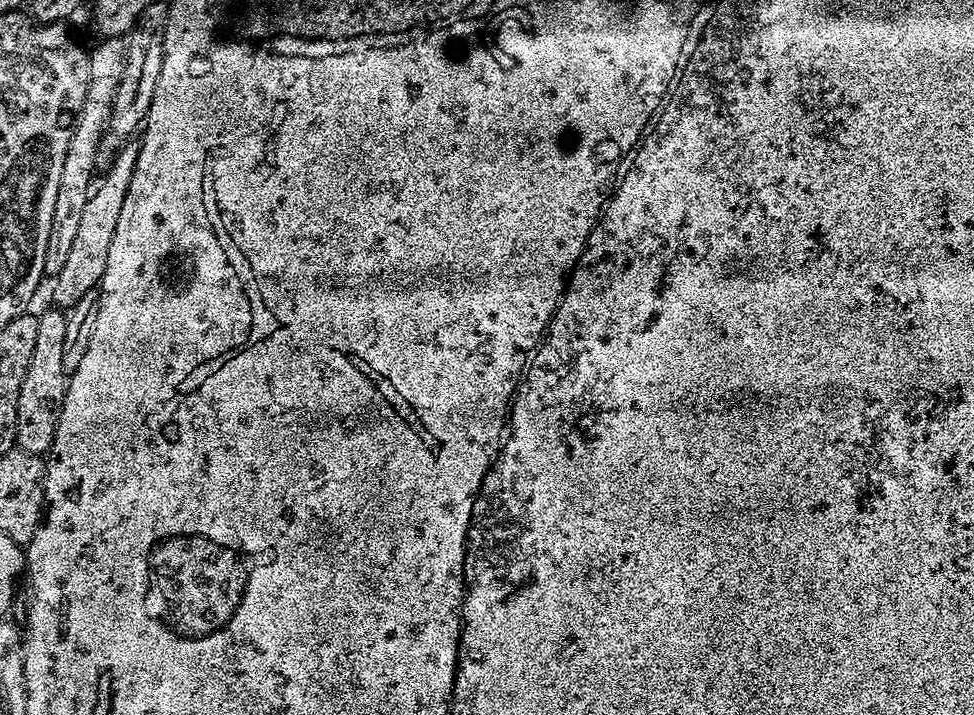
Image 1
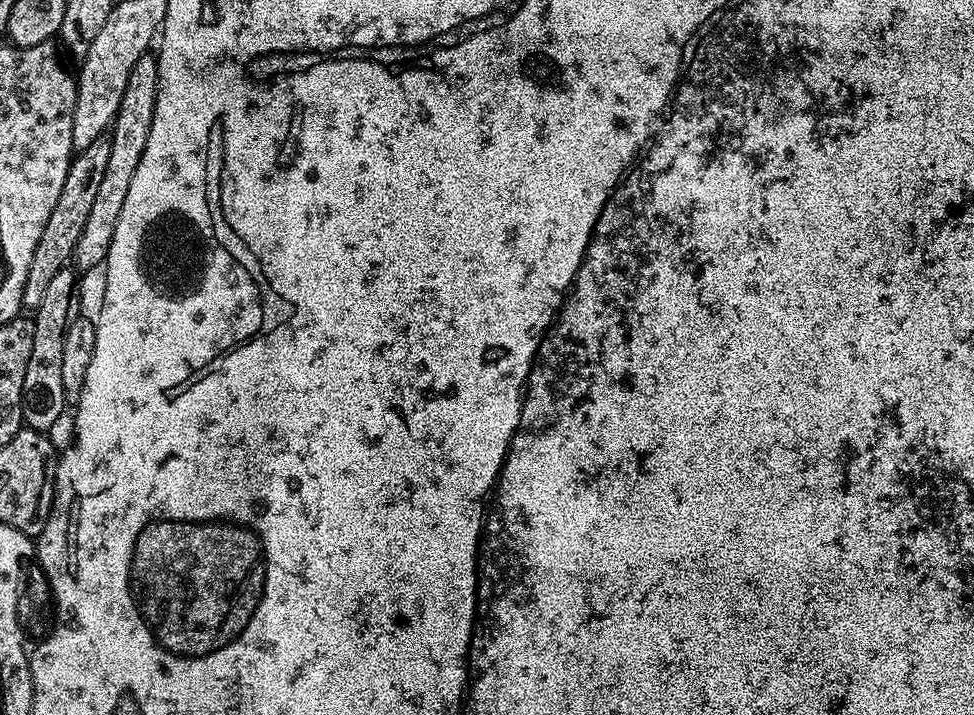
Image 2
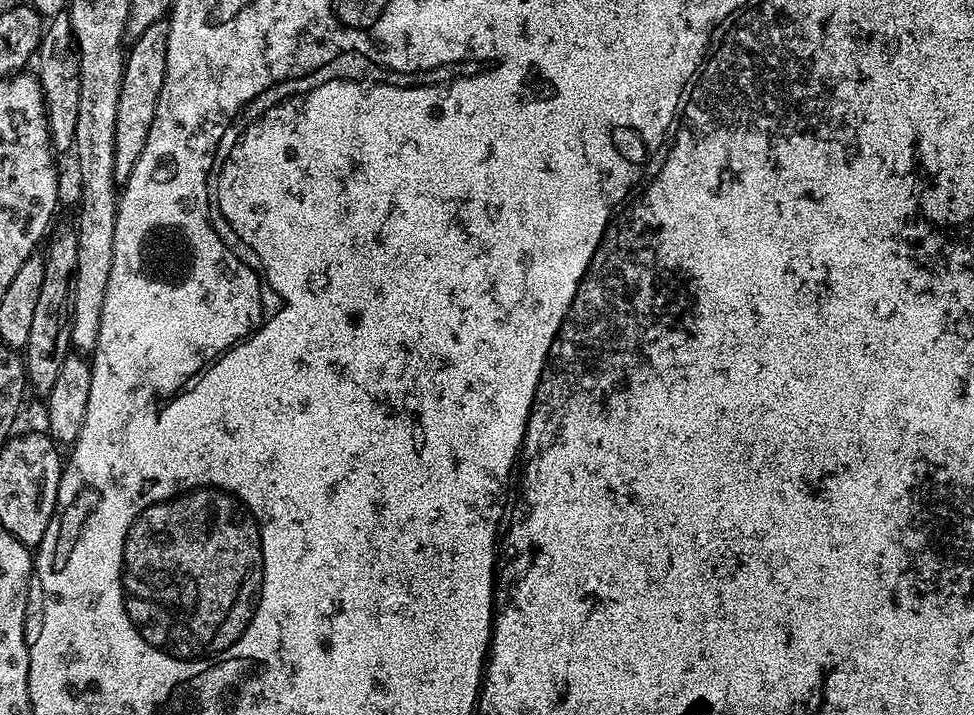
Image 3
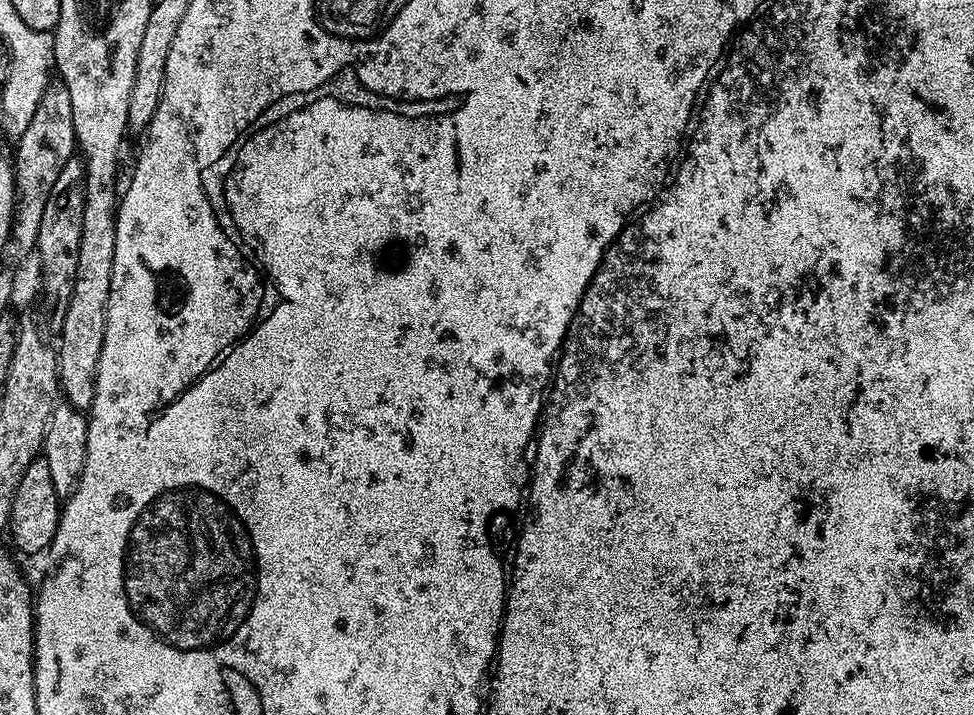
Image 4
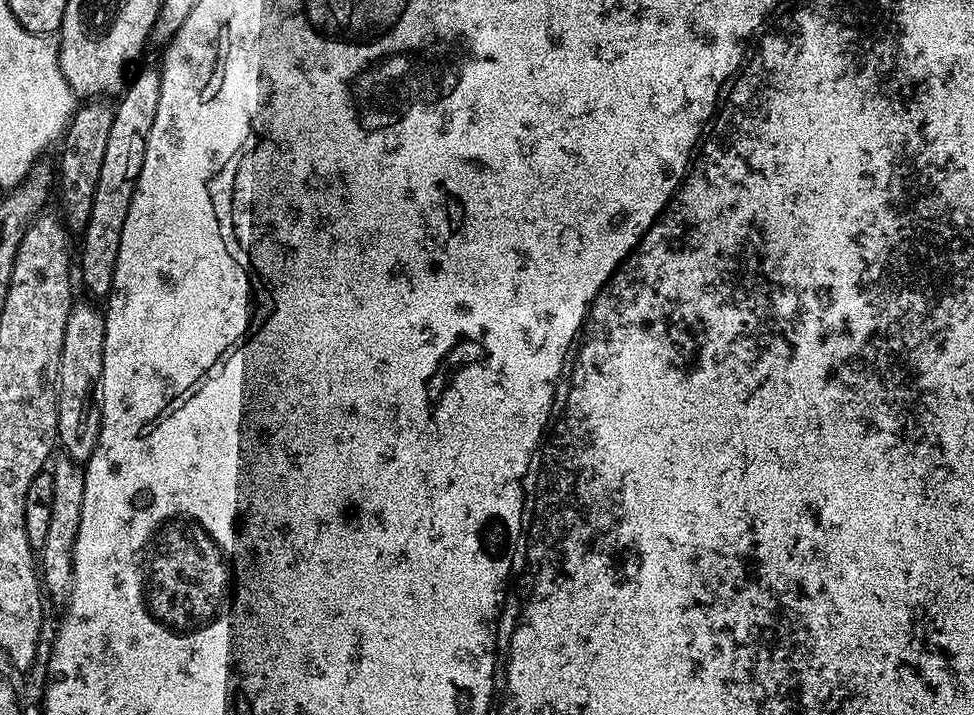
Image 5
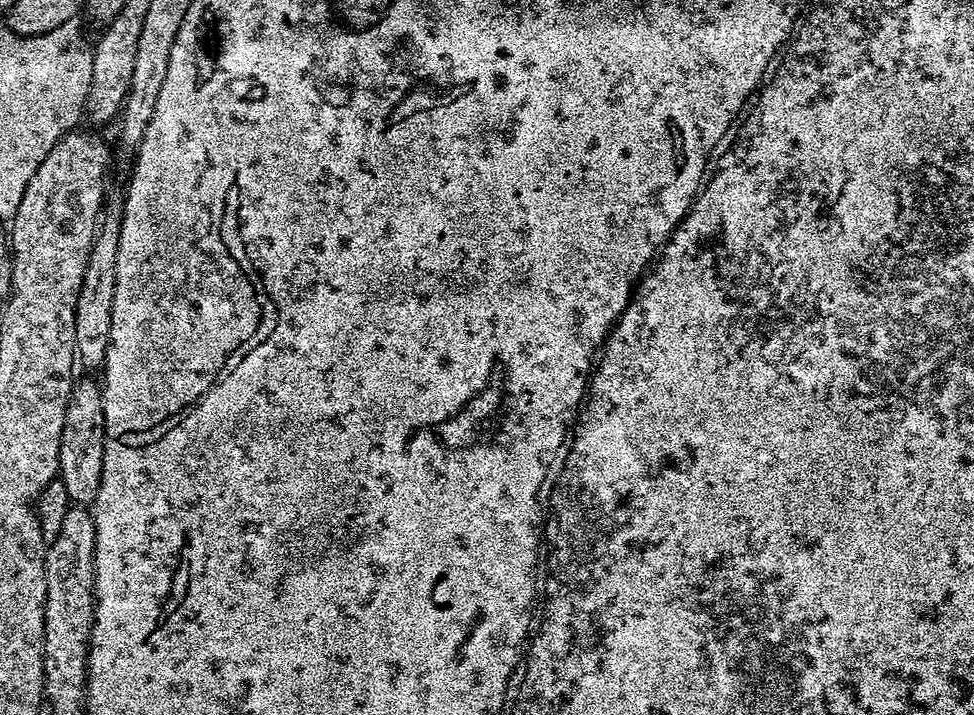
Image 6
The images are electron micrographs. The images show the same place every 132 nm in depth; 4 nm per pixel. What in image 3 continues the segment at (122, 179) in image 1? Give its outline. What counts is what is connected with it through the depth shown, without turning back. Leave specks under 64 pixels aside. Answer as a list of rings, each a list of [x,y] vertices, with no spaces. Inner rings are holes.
[[[167,19],[154,22],[137,40],[131,41],[124,57],[122,86],[118,94],[118,114],[114,114],[114,178],[117,185],[128,183],[134,170],[134,162],[142,158],[142,146],[150,134],[158,110],[158,98],[162,94],[162,82],[166,82],[166,50],[170,38]]]

